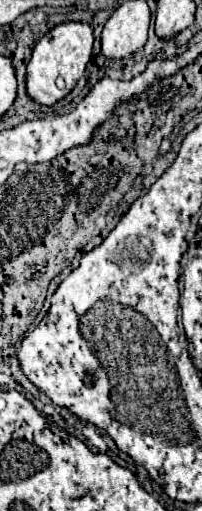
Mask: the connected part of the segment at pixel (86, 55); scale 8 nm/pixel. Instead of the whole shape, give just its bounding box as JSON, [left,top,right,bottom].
[27,22,93,104]

